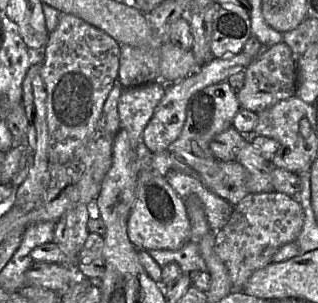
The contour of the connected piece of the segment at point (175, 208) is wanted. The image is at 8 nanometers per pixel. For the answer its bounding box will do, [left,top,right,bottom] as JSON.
[127,170,191,250]

